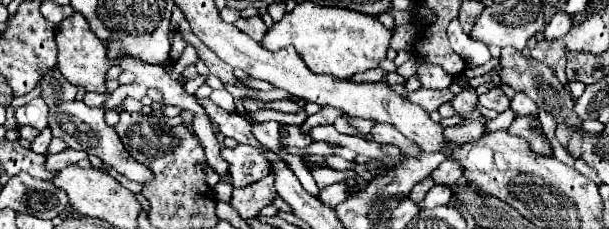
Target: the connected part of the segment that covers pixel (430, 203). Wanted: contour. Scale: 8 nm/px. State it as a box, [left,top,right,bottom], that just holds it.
[419,185,453,209]

